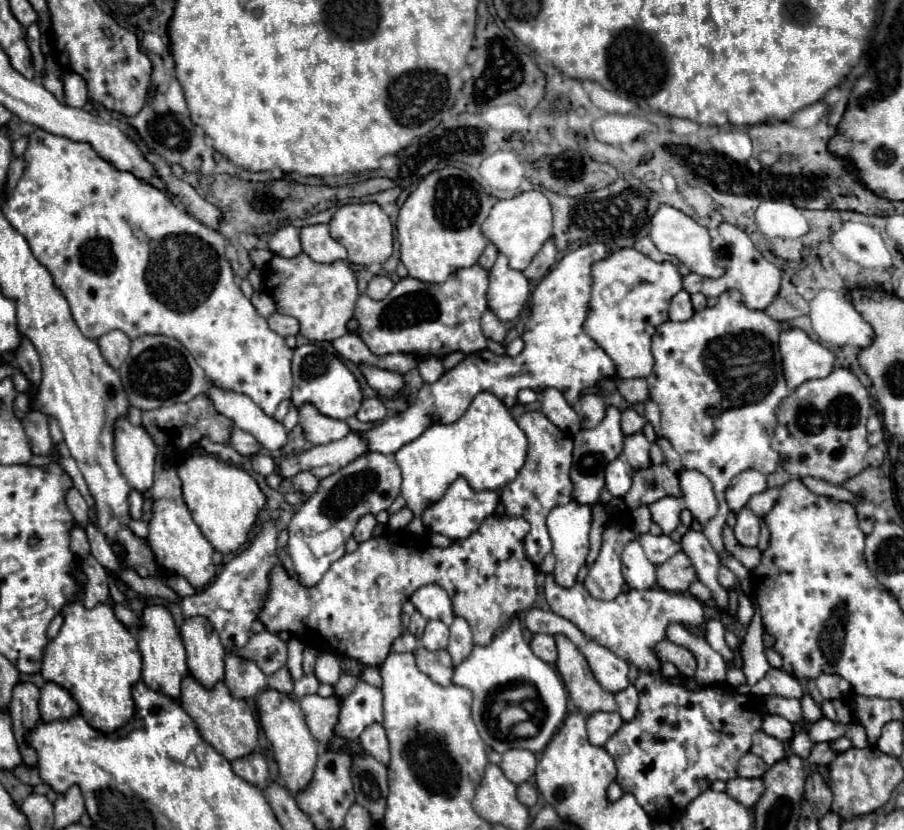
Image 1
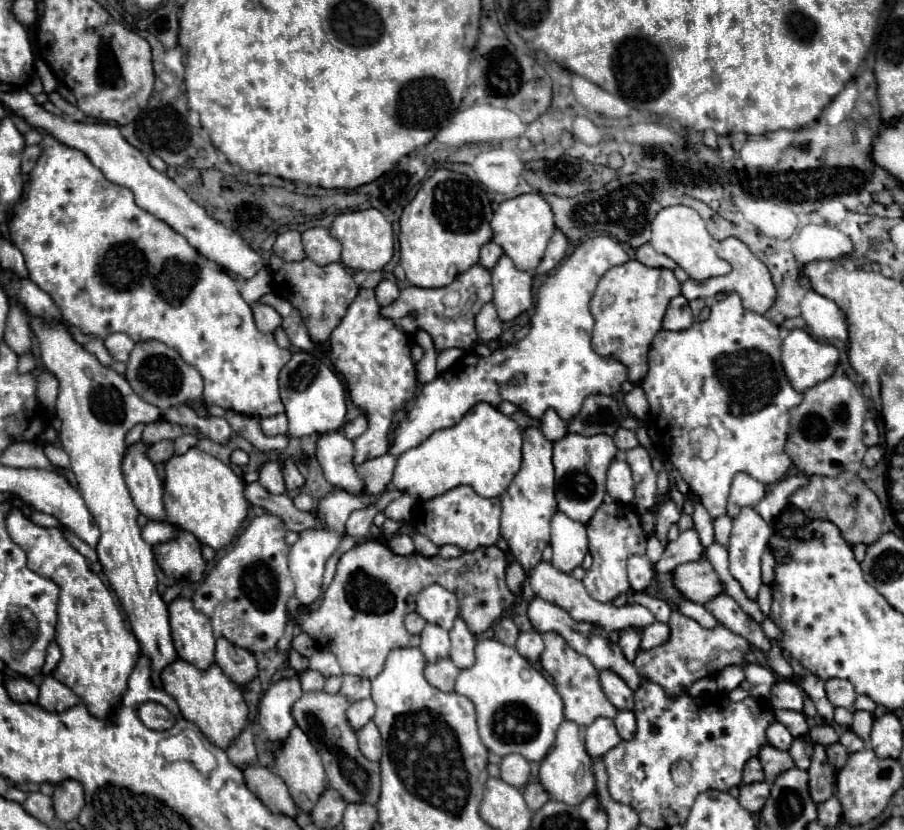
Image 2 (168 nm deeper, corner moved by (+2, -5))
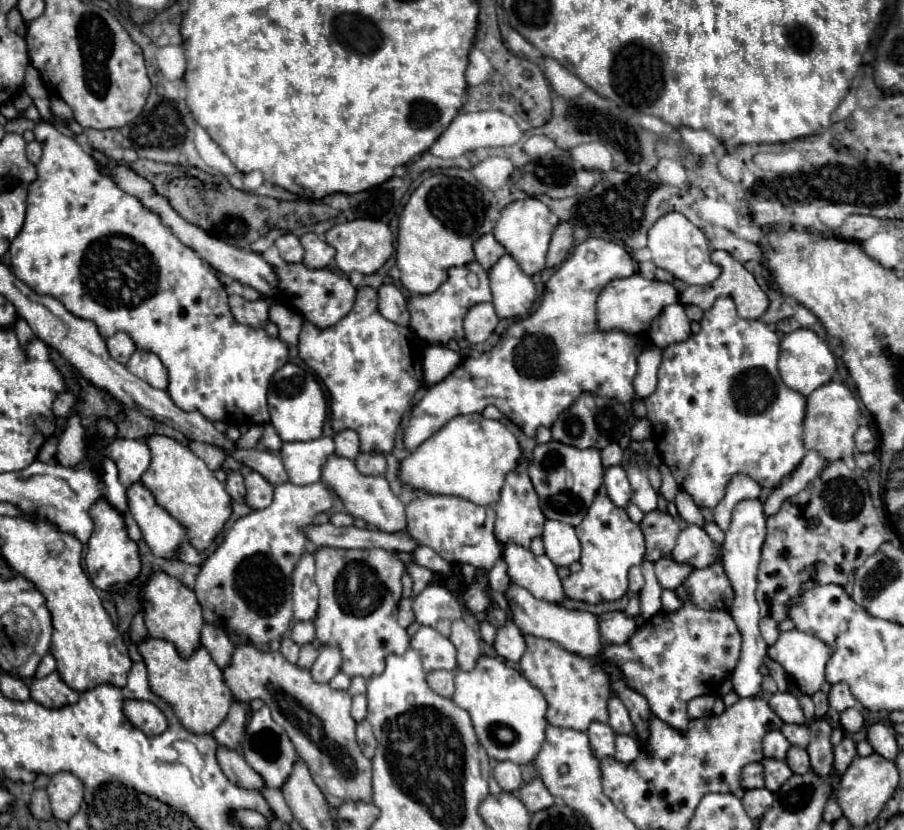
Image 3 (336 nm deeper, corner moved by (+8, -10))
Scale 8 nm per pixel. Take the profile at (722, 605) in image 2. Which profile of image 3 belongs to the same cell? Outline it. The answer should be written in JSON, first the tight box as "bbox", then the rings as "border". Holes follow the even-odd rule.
{"bbox":[763,656,789,692],"border":[[[765,656],[765,662],[763,662],[763,666],[769,670],[769,676],[777,682],[777,686],[779,686],[779,692],[785,692],[787,690],[787,686],[789,686],[789,680],[787,680],[787,674],[785,674],[785,670],[777,664],[777,662],[773,662],[769,656]]]}

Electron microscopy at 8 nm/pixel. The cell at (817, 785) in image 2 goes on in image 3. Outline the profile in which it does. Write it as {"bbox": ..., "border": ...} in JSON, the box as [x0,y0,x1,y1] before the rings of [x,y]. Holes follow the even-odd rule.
{"bbox":[807,720,833,776],"border":[[[817,720],[811,726],[811,740],[807,746],[811,758],[811,770],[821,776],[833,774],[833,746],[829,742],[831,726],[827,720]]]}

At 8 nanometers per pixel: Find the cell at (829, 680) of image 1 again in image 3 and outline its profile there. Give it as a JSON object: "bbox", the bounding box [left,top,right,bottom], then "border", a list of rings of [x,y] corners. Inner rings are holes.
{"bbox":[829,682,857,712],"border":[[[845,682],[833,684],[829,690],[829,706],[835,708],[837,712],[843,712],[847,708],[853,708],[857,702],[853,698],[853,694],[849,692],[849,686]]]}

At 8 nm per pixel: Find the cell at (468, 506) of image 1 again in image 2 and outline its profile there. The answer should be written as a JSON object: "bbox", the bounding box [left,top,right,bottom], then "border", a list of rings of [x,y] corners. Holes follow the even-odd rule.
{"bbox":[417,485,499,551],"border":[[[461,485],[439,497],[423,501],[423,515],[417,523],[417,533],[429,537],[435,545],[455,545],[463,551],[495,545],[499,539],[499,499],[483,499],[471,487]]]}

